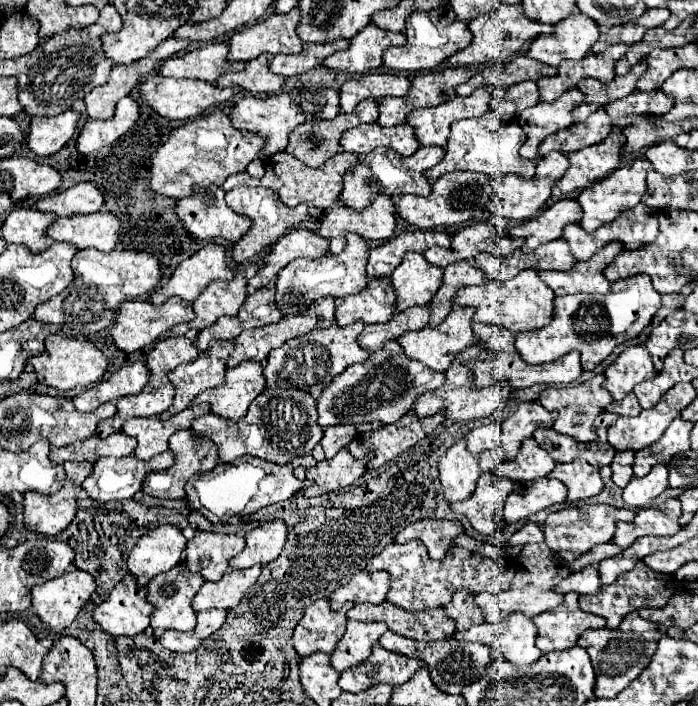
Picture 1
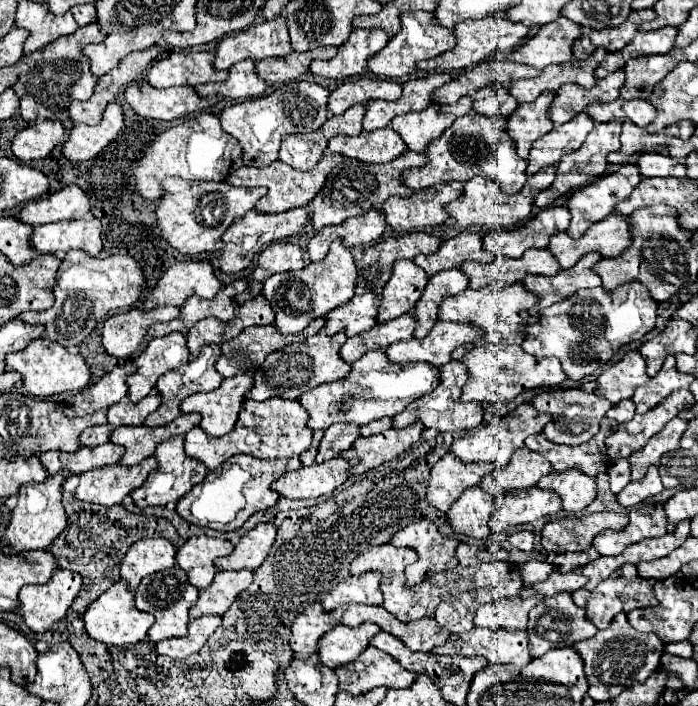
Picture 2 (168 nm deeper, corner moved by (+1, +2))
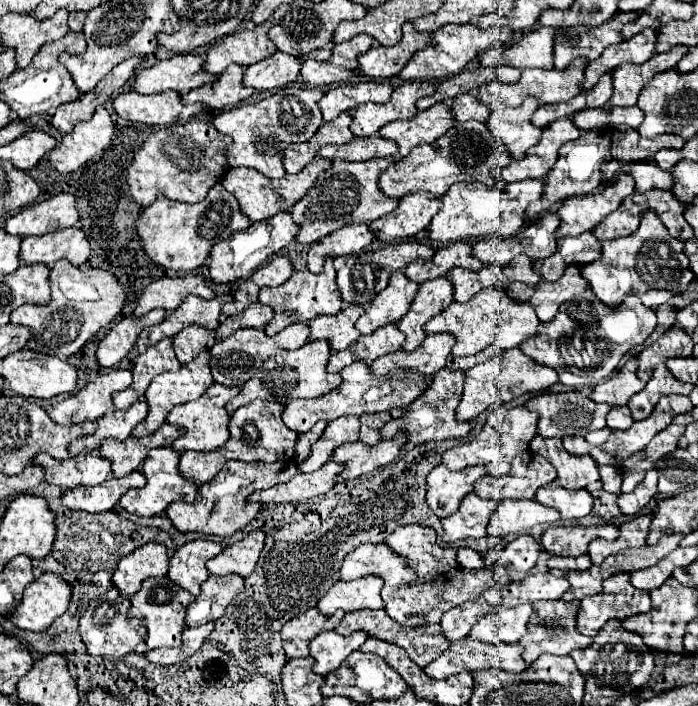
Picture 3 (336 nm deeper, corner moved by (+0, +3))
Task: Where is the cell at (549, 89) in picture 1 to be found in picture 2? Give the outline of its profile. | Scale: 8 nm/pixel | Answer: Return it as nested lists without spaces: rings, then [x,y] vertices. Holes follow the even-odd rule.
[[[518,80],[518,82],[512,82],[510,86],[510,94],[522,104],[522,102],[532,102],[536,100],[540,94],[542,94],[542,88],[538,86],[536,80]]]

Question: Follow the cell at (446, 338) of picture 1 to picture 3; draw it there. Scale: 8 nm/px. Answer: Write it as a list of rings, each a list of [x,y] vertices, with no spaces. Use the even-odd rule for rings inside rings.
[[[447,333],[427,335],[425,341],[419,345],[419,349],[411,353],[399,349],[395,353],[389,353],[387,357],[379,357],[379,361],[373,361],[371,373],[375,377],[381,377],[397,369],[409,369],[421,373],[423,377],[433,377],[439,369],[445,367],[445,361],[453,349],[453,341],[455,337]]]

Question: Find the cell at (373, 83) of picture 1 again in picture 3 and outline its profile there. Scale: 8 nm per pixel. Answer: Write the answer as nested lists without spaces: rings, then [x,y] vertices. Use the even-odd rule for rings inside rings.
[[[345,83],[331,91],[327,91],[321,101],[319,109],[323,113],[323,121],[333,121],[339,113],[357,109],[363,103],[387,103],[391,97],[393,87],[389,83]]]

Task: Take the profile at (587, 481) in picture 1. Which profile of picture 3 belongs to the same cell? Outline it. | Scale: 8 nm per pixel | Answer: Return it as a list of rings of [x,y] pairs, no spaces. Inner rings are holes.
[[[555,483],[539,489],[535,501],[547,507],[555,507],[561,513],[561,519],[581,519],[593,509],[593,497],[585,489],[569,491]]]

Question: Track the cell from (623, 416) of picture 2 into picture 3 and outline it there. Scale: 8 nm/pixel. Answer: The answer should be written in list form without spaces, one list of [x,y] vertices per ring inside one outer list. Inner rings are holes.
[[[619,407],[619,409],[611,409],[609,415],[607,415],[607,427],[611,431],[623,431],[623,429],[629,429],[633,423],[633,417],[631,417],[631,411],[627,407]]]

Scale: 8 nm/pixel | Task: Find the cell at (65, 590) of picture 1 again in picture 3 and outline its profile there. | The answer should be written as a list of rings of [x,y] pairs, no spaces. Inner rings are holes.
[[[43,573],[27,585],[21,603],[9,611],[7,619],[27,631],[45,631],[65,613],[71,597],[71,587],[53,573]]]

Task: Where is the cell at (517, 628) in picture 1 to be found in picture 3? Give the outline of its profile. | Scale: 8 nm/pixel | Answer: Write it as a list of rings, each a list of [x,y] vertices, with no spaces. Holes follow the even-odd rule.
[[[471,639],[451,645],[443,657],[437,657],[423,671],[435,679],[447,679],[461,671],[477,673],[485,669],[501,669],[507,673],[521,673],[527,663],[521,659],[521,645],[485,645]]]

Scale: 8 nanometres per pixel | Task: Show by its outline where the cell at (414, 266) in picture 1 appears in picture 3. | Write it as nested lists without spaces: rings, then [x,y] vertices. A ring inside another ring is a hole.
[[[395,271],[391,275],[389,285],[371,301],[365,315],[359,317],[359,321],[355,325],[359,329],[359,333],[371,335],[375,329],[379,329],[383,325],[397,323],[411,307],[417,287],[419,285],[415,285],[413,281],[407,281],[403,271]]]

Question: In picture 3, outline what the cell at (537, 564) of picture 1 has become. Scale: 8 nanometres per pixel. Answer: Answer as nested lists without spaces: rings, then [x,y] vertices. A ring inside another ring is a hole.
[[[523,603],[513,609],[503,609],[485,615],[471,629],[469,637],[475,641],[485,641],[493,645],[517,643],[527,633],[527,621],[531,617],[531,603]]]

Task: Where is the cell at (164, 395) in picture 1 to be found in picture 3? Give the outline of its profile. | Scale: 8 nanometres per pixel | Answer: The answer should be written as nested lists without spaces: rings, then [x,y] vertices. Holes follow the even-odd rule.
[[[137,401],[125,411],[115,409],[111,413],[105,413],[97,421],[97,431],[93,433],[93,437],[97,437],[97,439],[109,439],[111,437],[117,441],[125,441],[131,435],[133,427],[147,417],[147,409],[149,407],[145,401]]]

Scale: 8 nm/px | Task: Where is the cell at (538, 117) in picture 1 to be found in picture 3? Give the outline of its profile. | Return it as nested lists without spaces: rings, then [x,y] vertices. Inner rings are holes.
[[[535,97],[525,99],[517,109],[503,109],[491,113],[487,127],[491,135],[507,147],[513,159],[523,159],[525,151],[539,141],[541,129],[531,125],[531,113],[539,107]]]

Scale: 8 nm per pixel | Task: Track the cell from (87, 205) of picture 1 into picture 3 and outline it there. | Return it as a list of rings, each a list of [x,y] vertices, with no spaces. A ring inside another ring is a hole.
[[[69,193],[55,195],[47,201],[29,205],[17,211],[7,219],[5,231],[9,235],[29,237],[29,235],[47,235],[65,227],[73,227],[79,221],[79,211],[75,197]]]

